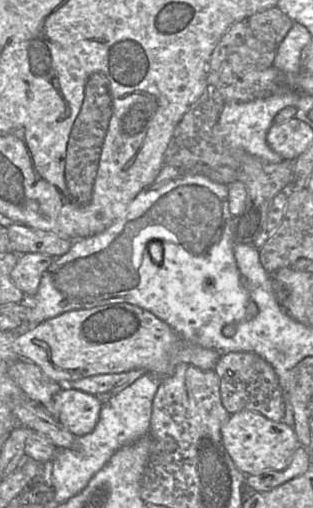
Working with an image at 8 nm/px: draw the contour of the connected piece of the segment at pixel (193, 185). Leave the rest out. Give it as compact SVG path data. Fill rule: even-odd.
M165 164L155 182L142 190L129 203L125 213L118 220L98 234L86 239L77 239L73 241L73 244L67 253L57 258L53 258L50 266L42 274L36 294L33 297L26 297L25 295L25 299L21 302L24 306L28 306L30 310L28 311L27 320L22 322L23 328L20 328L18 331L30 328L38 323L69 311L90 309L107 304L128 303L154 314L156 317L167 323L180 338L203 348L210 349L211 345L200 341L194 341L195 337L197 337L197 332L200 332L200 327L201 331L205 331L207 334L212 332L224 334L223 329L226 326L231 325L231 323L251 322L253 318L257 316L257 307L255 315L247 313L249 292L247 290L247 284L244 286L241 282L241 274L234 257L235 242L231 231L232 217L233 216L229 211L228 187L225 184L217 183L203 174L181 175L176 168ZM155 241L159 241L163 245L163 261L160 265L153 261L150 253L150 246L154 244Z

